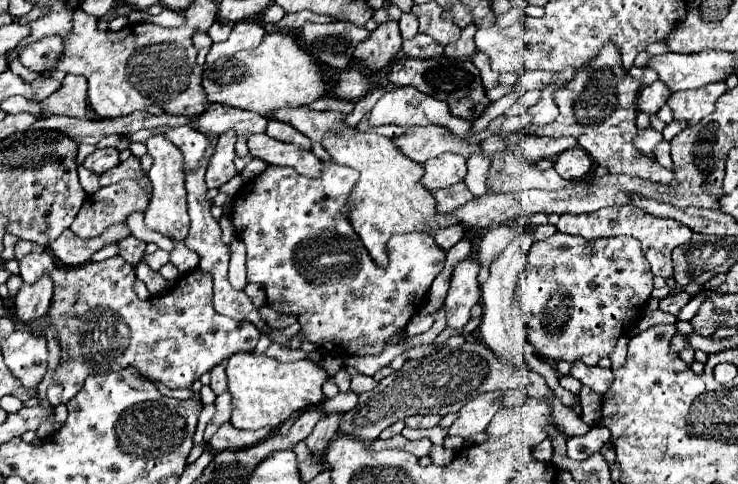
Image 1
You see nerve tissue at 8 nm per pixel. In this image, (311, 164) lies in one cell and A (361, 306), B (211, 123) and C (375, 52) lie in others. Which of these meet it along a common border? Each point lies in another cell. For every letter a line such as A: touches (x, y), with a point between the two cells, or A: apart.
A: touches (297, 171)
B: touches (249, 137)
C: apart

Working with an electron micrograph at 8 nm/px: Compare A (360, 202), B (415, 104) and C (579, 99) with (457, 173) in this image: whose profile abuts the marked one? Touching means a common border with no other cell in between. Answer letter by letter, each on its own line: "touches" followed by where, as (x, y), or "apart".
A: touches (421, 177)
B: apart
C: apart

